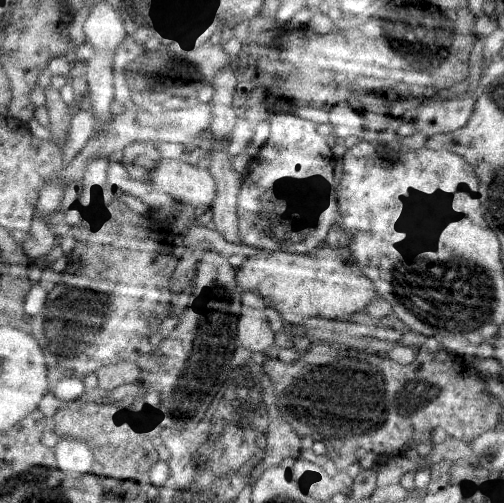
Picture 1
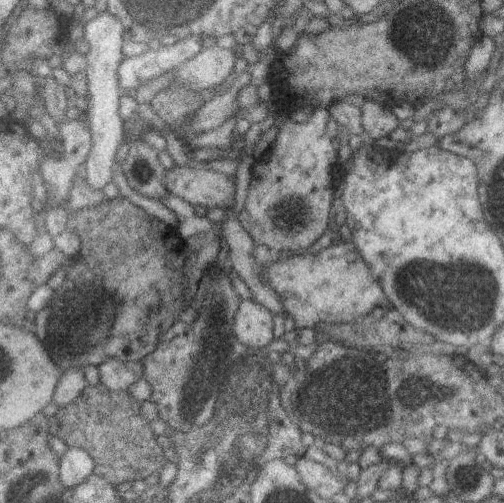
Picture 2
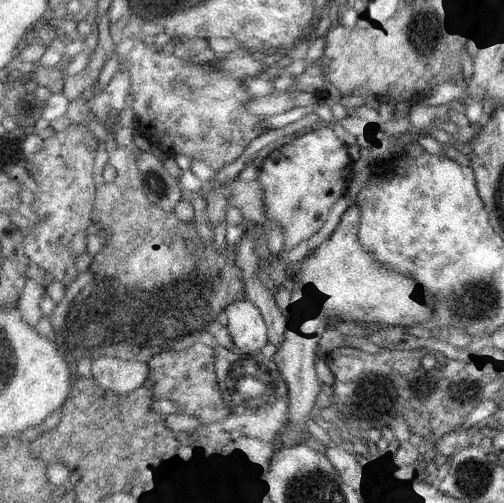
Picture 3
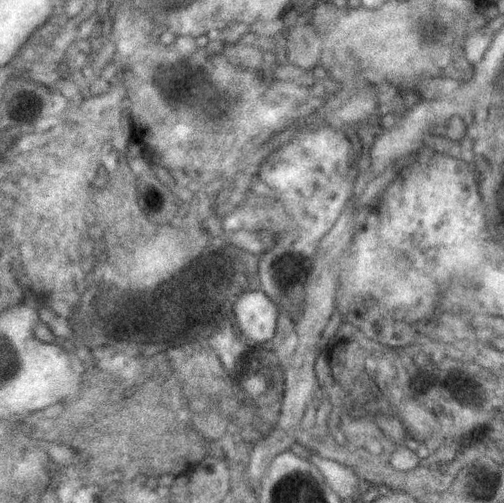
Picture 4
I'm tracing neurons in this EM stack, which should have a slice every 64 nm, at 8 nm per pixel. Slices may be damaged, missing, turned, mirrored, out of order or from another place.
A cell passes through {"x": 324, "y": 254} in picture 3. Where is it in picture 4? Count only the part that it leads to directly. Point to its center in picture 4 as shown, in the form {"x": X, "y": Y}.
{"x": 370, "y": 267}

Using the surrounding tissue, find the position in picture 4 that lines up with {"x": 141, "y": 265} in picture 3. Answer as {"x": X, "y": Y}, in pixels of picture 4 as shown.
{"x": 136, "y": 268}

